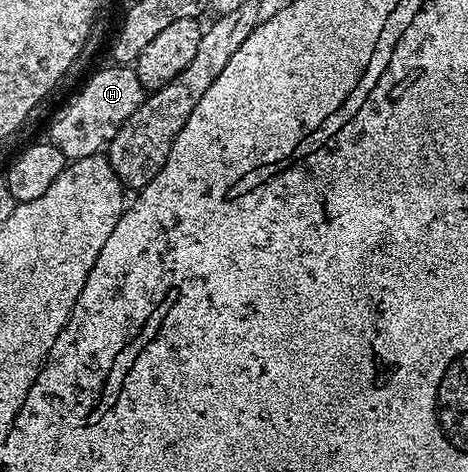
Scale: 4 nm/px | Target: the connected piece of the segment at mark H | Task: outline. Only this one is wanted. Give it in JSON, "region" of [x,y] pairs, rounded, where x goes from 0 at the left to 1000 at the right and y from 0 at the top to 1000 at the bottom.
{"region":[[[278,136],[233,138],[235,140],[222,142],[220,148],[205,150],[158,201],[118,237],[115,252],[107,258],[103,299],[120,314],[128,314],[128,322],[143,339],[186,335],[199,326],[224,320],[256,271],[256,263],[265,263],[265,254],[274,254],[274,246],[282,246],[282,237],[291,237],[291,229],[299,229],[308,193],[295,167],[293,146]]]}

